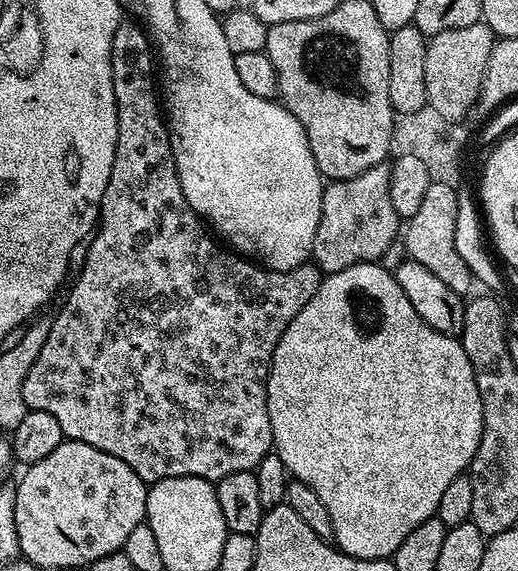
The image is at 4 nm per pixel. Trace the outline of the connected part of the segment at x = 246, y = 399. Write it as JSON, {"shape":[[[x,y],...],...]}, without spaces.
{"shape":[[[121,20],[120,26],[114,31],[114,43],[110,43],[110,75],[114,83],[114,103],[118,107],[118,143],[114,147],[114,167],[110,167],[110,183],[106,183],[98,224],[87,242],[88,254],[84,257],[84,266],[81,267],[60,314],[51,318],[50,335],[46,335],[46,343],[42,343],[42,351],[38,351],[34,367],[30,367],[26,383],[22,383],[22,399],[28,409],[54,415],[67,440],[90,443],[90,447],[98,447],[98,451],[106,451],[114,455],[114,459],[122,459],[122,463],[126,463],[126,467],[130,467],[130,471],[134,471],[134,475],[141,477],[145,483],[161,481],[167,477],[201,477],[215,483],[226,475],[234,475],[234,471],[255,470],[256,464],[267,453],[273,452],[268,410],[268,369],[272,366],[274,347],[278,347],[282,331],[290,327],[290,319],[294,319],[294,315],[298,315],[298,311],[302,311],[302,307],[306,307],[306,303],[314,299],[314,291],[318,291],[322,274],[315,263],[305,263],[290,271],[278,271],[266,269],[259,263],[253,263],[229,251],[223,244],[220,246],[215,241],[217,238],[209,232],[202,218],[192,210],[190,203],[186,203],[176,162],[172,159],[172,139],[162,112],[162,101],[158,96],[158,57],[151,37],[139,20]]]}

